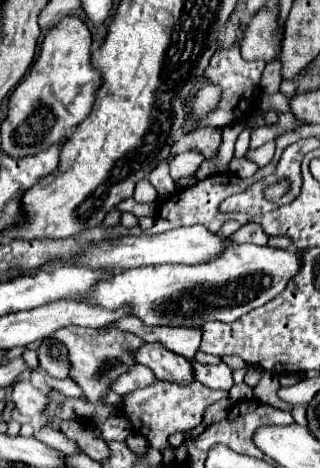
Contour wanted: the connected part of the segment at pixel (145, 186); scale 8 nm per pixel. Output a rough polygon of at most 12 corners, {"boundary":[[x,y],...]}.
{"boundary":[[148,179],[136,183],[134,199],[138,203],[156,201],[156,189]]}

